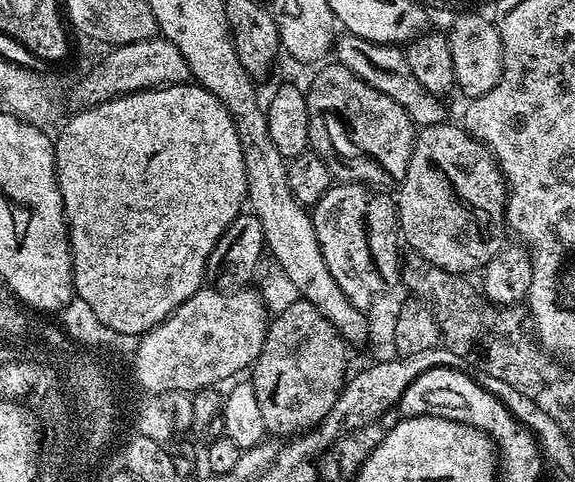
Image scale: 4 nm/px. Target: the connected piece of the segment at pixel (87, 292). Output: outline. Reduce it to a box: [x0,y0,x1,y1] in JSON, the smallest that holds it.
[54,81,247,337]

